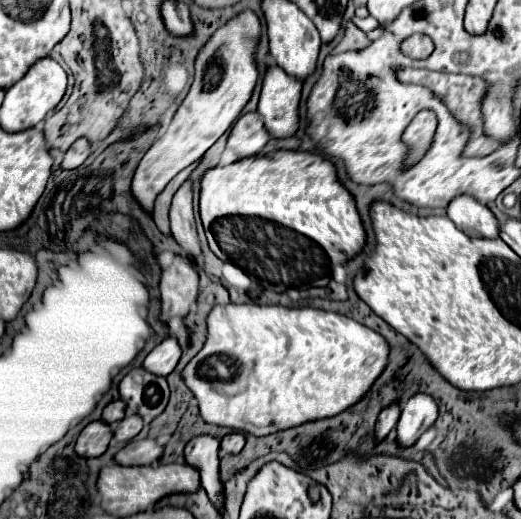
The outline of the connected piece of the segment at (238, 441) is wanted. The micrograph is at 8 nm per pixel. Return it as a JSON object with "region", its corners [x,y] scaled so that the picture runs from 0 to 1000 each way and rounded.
{"region":[[[459,832],[436,836],[436,840],[428,840],[428,848],[424,848],[424,863],[436,867],[440,875],[459,875],[459,871],[466,867],[466,859],[470,859],[470,840],[459,836]]]}

